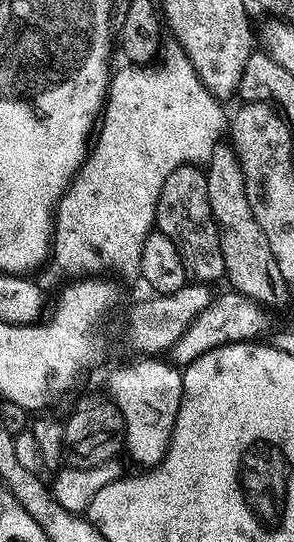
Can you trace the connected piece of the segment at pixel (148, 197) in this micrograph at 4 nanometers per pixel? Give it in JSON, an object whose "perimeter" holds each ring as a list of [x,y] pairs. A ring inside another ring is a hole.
{"perimeter":[[[171,43],[170,46],[163,48],[160,53],[160,57],[163,61],[156,65],[157,63],[130,63],[127,64],[125,67],[127,69],[122,69],[113,74],[110,79],[110,83],[108,86],[108,92],[106,94],[106,103],[105,106],[100,114],[100,128],[97,130],[96,136],[93,138],[92,141],[92,148],[87,152],[86,160],[82,162],[82,167],[79,169],[78,174],[74,177],[74,180],[71,181],[70,186],[66,188],[65,193],[62,194],[62,198],[58,201],[58,207],[54,210],[54,228],[52,230],[52,261],[54,257],[54,261],[56,264],[59,265],[60,268],[63,269],[66,273],[74,273],[70,275],[96,275],[99,274],[101,271],[106,271],[102,269],[120,269],[122,272],[127,273],[130,277],[137,278],[139,276],[141,267],[142,267],[142,244],[144,243],[144,239],[148,239],[148,235],[152,232],[155,228],[154,224],[154,212],[156,211],[156,203],[160,199],[160,187],[164,187],[164,179],[168,179],[168,175],[172,175],[172,171],[176,171],[176,167],[180,167],[181,165],[202,165],[203,163],[209,161],[210,156],[212,155],[212,151],[214,148],[217,147],[218,144],[223,140],[224,134],[227,132],[228,129],[228,113],[225,113],[222,110],[223,102],[219,100],[217,97],[213,97],[211,93],[206,90],[204,87],[204,83],[200,78],[198,78],[198,72],[194,70],[192,67],[192,63],[187,59],[185,51],[182,49],[181,45],[177,43]]]}

